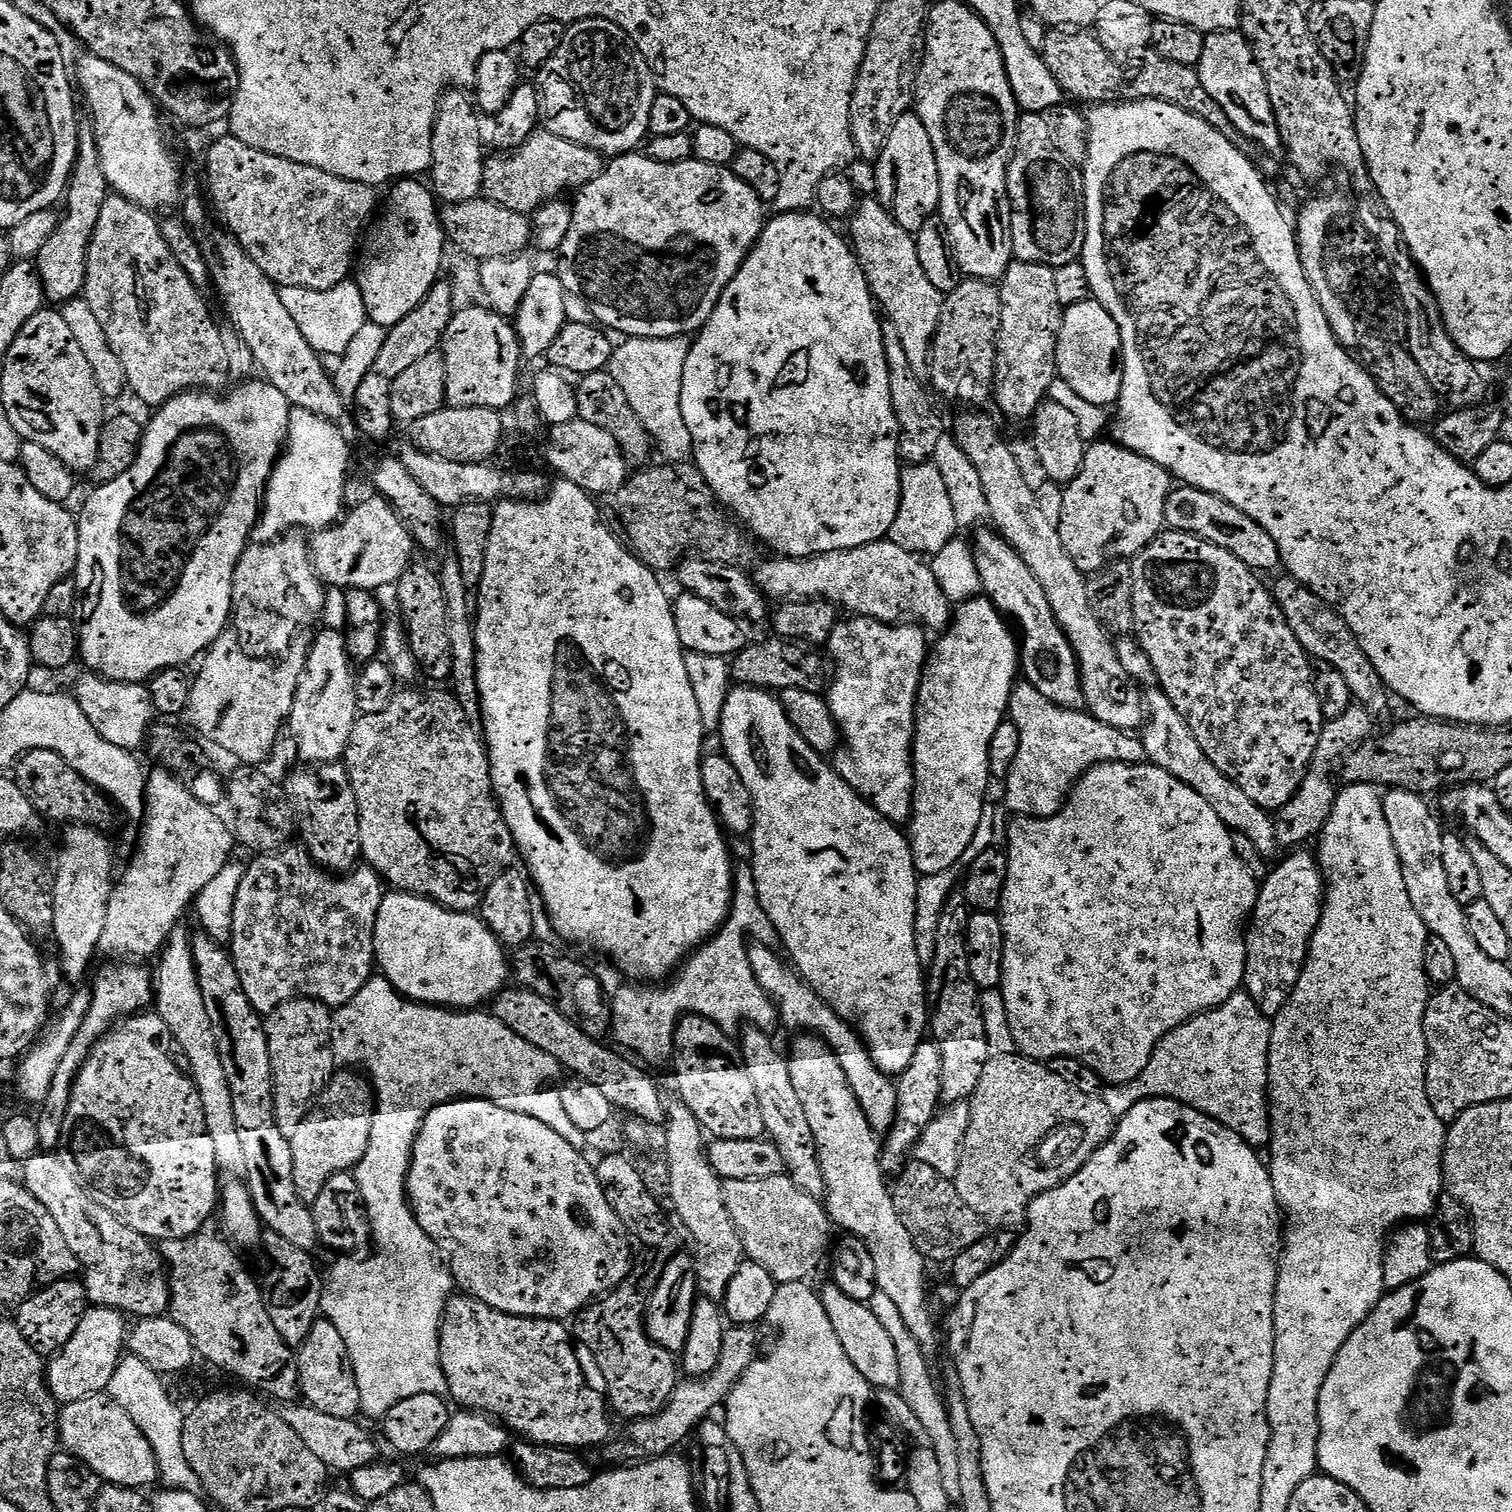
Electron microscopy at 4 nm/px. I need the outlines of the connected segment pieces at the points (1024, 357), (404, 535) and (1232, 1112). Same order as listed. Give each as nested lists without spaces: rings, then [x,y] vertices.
[[[1013,259],[998,284],[1002,298],[1002,322],[996,343],[994,404],[1012,420],[1031,421],[1046,400],[1044,391],[1058,376],[1056,347],[1065,307],[1058,302],[1055,273],[1056,269],[1048,264]]]
[[[372,494],[350,512],[332,527],[319,529],[313,535],[316,537],[311,537],[311,559],[317,575],[329,589],[358,588],[376,592],[387,584],[395,586],[414,560],[414,541],[408,528],[392,505],[379,494]]]
[[[1241,990],[1222,1006],[1187,1020],[1180,1028],[1175,1028],[1154,1050],[1146,1070],[1125,1084],[1113,1084],[1103,1089],[1106,1106],[1116,1117],[1125,1116],[1131,1108],[1143,1100],[1165,1096],[1190,1105],[1194,1110],[1222,1122],[1234,1130],[1247,1143],[1257,1150],[1264,1150],[1272,1142],[1272,1114],[1268,1099],[1268,1055],[1272,1045],[1272,1020],[1257,1006],[1256,999]]]

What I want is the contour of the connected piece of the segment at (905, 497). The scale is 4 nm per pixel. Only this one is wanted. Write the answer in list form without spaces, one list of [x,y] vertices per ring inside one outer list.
[[[934,462],[907,465],[901,471],[901,491],[898,518],[889,532],[889,539],[919,556],[933,556],[954,540],[960,527],[951,503],[950,492],[942,472]]]

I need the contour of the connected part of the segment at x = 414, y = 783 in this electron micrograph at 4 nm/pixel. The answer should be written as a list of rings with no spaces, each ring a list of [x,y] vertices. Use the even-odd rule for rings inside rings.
[[[401,691],[386,706],[386,710],[378,714],[366,714],[356,721],[350,734],[348,749],[344,751],[342,761],[350,774],[350,782],[354,786],[354,794],[358,798],[358,814],[360,815],[360,850],[367,867],[373,868],[395,891],[412,892],[415,896],[425,896],[435,904],[441,904],[455,912],[475,913],[479,909],[486,890],[498,874],[517,863],[518,853],[512,837],[510,826],[506,822],[500,801],[492,788],[492,763],[488,760],[488,750],[477,725],[468,719],[466,710],[456,701],[451,691],[444,692],[404,692]]]

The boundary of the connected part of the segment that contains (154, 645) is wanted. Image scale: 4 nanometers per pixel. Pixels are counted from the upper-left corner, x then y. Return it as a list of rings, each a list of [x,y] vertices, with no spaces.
[[[257,378],[233,392],[225,391],[217,394],[212,390],[193,390],[182,392],[162,407],[155,409],[152,421],[143,429],[137,454],[133,465],[124,474],[113,481],[93,487],[92,497],[84,504],[84,513],[79,513],[78,527],[78,562],[77,569],[92,568],[92,581],[83,585],[82,599],[78,604],[78,656],[85,669],[96,672],[106,679],[126,683],[143,684],[152,680],[159,672],[167,668],[188,666],[192,659],[203,657],[212,647],[216,639],[229,627],[233,619],[232,583],[235,567],[238,566],[240,555],[250,544],[252,527],[258,523],[262,511],[264,490],[268,479],[272,477],[272,469],[282,455],[288,439],[288,399],[275,386]]]

